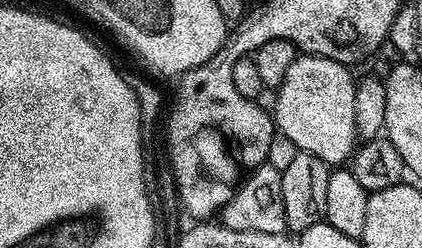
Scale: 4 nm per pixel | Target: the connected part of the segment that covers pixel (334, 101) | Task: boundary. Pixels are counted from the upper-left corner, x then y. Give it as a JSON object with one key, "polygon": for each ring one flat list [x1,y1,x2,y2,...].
{"polygon":[[312,52,302,53,287,68,283,84,275,92,277,103,271,109,276,129,297,145,298,151,319,156,327,164,345,164,352,159,359,142,355,122,355,74,343,62,336,62]]}

